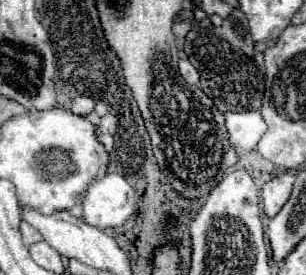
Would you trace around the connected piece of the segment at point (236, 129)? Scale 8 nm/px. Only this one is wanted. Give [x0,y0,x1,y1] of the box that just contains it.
[224,111,266,151]

